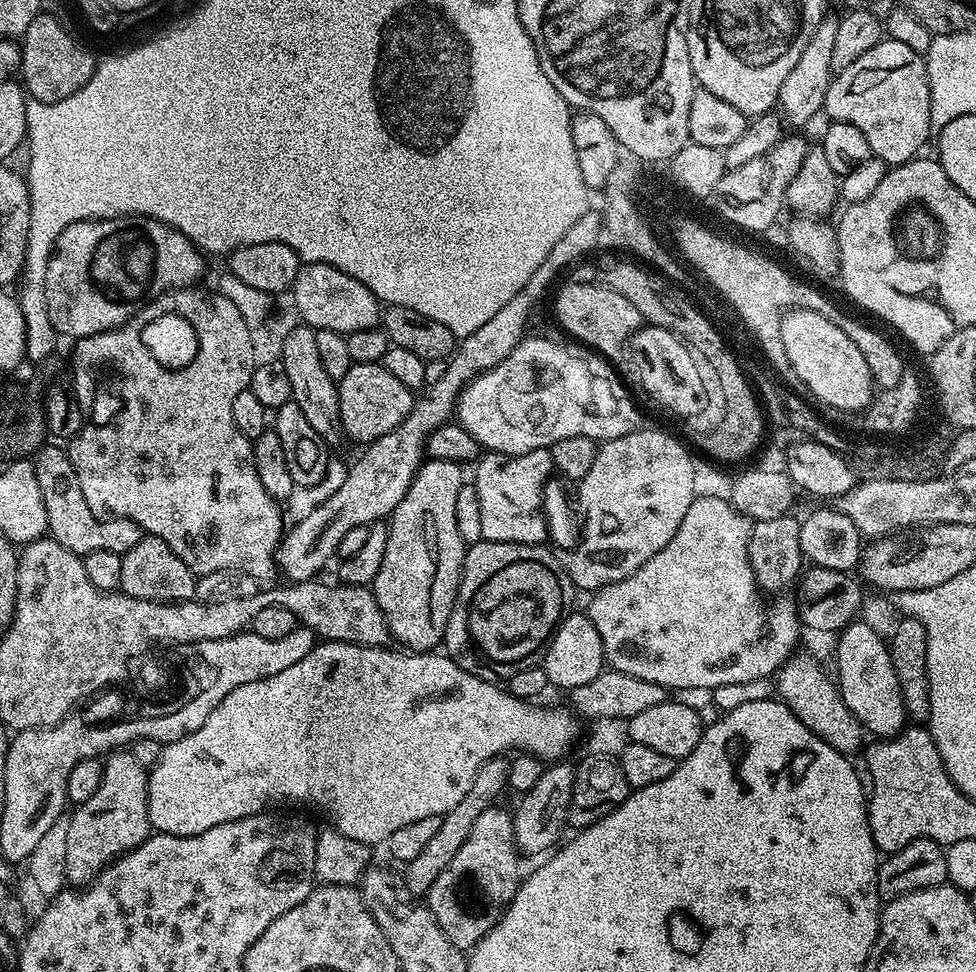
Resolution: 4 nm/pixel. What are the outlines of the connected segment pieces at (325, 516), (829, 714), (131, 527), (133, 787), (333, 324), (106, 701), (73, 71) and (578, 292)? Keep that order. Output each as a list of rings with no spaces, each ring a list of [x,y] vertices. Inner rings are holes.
[[[590,208],[580,215],[577,222],[566,230],[566,234],[557,237],[554,246],[542,260],[542,265],[530,274],[521,290],[485,325],[459,341],[448,360],[446,374],[442,374],[438,382],[423,389],[424,397],[421,400],[419,397],[413,403],[407,418],[394,430],[390,430],[390,434],[382,434],[382,438],[371,441],[365,447],[368,449],[356,461],[351,461],[346,482],[342,482],[339,490],[334,490],[334,494],[330,494],[326,502],[309,507],[309,512],[293,528],[291,525],[285,531],[276,548],[276,566],[279,575],[285,576],[285,581],[300,584],[304,580],[317,579],[321,575],[320,571],[327,566],[328,559],[339,553],[342,537],[347,531],[354,526],[371,526],[391,517],[426,459],[428,435],[453,419],[460,392],[475,376],[481,376],[498,366],[498,362],[508,358],[520,344],[527,331],[527,318],[531,308],[544,300],[544,294],[549,287],[549,290],[553,287],[552,282],[564,268],[595,250],[602,228],[602,215],[597,209],[595,211]]]
[[[800,655],[789,656],[788,661],[776,673],[775,695],[800,719],[802,726],[822,738],[822,742],[845,754],[853,754],[852,752],[856,751],[859,753],[866,744],[864,727],[858,722],[858,718],[854,718],[850,706],[846,706],[835,679],[829,673],[828,676],[824,673],[823,666],[814,657]]]
[[[60,446],[48,447],[41,447],[35,453],[34,463],[38,474],[38,487],[42,490],[42,502],[46,502],[46,518],[51,539],[81,558],[94,550],[110,550],[123,556],[126,550],[130,550],[130,546],[135,546],[140,541],[140,527],[132,520],[94,515],[90,506],[86,506],[86,498],[82,498],[82,486],[78,486],[78,474],[74,474],[74,466],[67,451]]]
[[[113,751],[103,761],[98,790],[73,812],[76,813],[66,820],[65,878],[69,885],[83,886],[107,864],[114,863],[119,856],[132,852],[148,839],[148,772],[145,765],[138,763],[131,751]]]
[[[304,264],[298,278],[292,283],[291,296],[296,303],[296,312],[301,316],[299,319],[312,329],[321,328],[347,334],[377,327],[382,320],[382,305],[376,295],[366,290],[358,278],[342,274],[342,270],[334,266]]]
[[[156,640],[155,643],[145,645],[140,652],[132,653],[119,667],[116,677],[95,688],[93,694],[88,694],[82,701],[82,719],[88,724],[96,726],[114,726],[120,720],[137,720],[144,723],[149,720],[163,720],[167,716],[174,716],[183,711],[188,704],[192,704],[196,697],[210,687],[213,675],[210,673],[212,663],[209,655],[201,651],[202,642],[168,643]]]
[[[52,14],[36,16],[34,22],[26,26],[24,35],[19,41],[18,76],[25,93],[40,106],[50,106],[54,102],[68,100],[70,94],[81,91],[89,84],[92,73],[98,67],[97,61],[95,59],[92,61],[93,53],[87,47],[73,43],[73,33],[64,29],[56,19],[57,17]]]
[[[603,282],[597,284],[564,284],[556,292],[556,314],[554,310],[554,320],[559,331],[569,332],[573,341],[579,342],[585,348],[591,348],[593,352],[604,357],[609,362],[617,362],[626,356],[628,341],[632,335],[642,326],[642,317],[638,310],[634,310],[634,302],[622,298],[614,289],[608,287]]]

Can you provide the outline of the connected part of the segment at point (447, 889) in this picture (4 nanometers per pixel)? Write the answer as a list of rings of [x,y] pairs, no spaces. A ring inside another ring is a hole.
[[[493,806],[478,814],[466,842],[450,858],[450,866],[434,878],[434,886],[426,894],[428,909],[434,914],[438,926],[461,950],[471,950],[504,915],[505,907],[520,889],[521,853],[514,838],[514,822],[509,809]]]

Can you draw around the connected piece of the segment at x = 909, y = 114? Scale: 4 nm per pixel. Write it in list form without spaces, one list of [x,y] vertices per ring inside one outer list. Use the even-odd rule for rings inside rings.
[[[881,40],[873,48],[866,50],[866,54],[858,58],[858,62],[833,75],[826,90],[823,115],[828,115],[829,121],[846,122],[862,130],[866,142],[870,142],[873,157],[884,160],[888,166],[905,164],[908,160],[917,159],[923,153],[920,151],[923,150],[928,135],[933,135],[934,132],[930,122],[930,86],[924,61],[925,57],[921,53],[919,56],[904,40]]]

